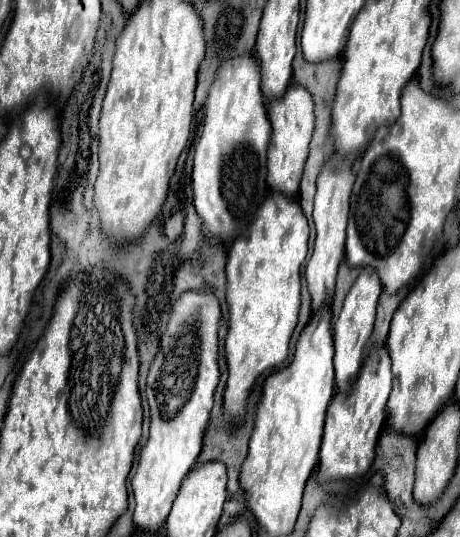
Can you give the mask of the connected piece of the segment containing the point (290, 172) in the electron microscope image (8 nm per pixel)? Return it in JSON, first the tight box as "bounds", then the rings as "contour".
{"bounds":[268,83,314,197],"contour":[[[292,83],[282,99],[270,103],[268,117],[272,123],[272,139],[268,147],[268,185],[286,197],[296,197],[304,163],[308,157],[308,145],[314,131],[314,101],[312,95],[298,83]]]}

